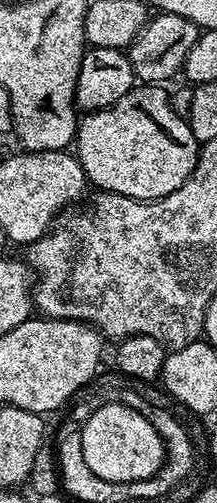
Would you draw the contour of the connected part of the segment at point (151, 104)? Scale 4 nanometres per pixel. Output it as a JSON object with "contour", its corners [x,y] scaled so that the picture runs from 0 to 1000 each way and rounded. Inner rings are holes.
{"contour":[[[659,165],[636,173],[590,181],[553,201],[521,205],[479,217],[401,221],[359,235],[355,254],[346,258],[346,278],[336,282],[336,302],[364,314],[373,332],[392,340],[406,362],[442,378],[484,384],[535,384],[539,388],[576,388],[613,394],[618,400],[728,400],[737,392],[779,388],[797,380],[816,380],[816,372],[834,372],[834,364],[853,364],[853,356],[871,356],[871,348],[894,340],[899,326],[917,314],[922,282],[899,278],[876,247],[834,231],[816,219],[788,211],[788,193],[765,185],[756,171],[733,165]]]}

